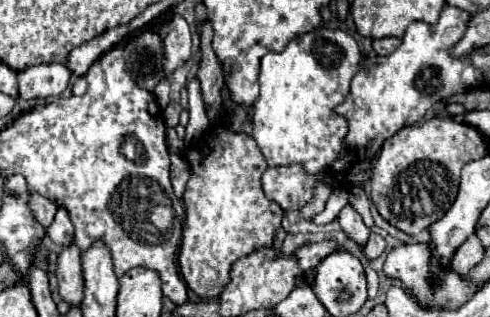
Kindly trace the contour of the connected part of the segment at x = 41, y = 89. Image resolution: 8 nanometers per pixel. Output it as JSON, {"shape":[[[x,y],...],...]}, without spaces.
{"shape":[[[60,63],[28,67],[18,73],[18,89],[22,99],[58,97],[68,87],[70,69]]]}

